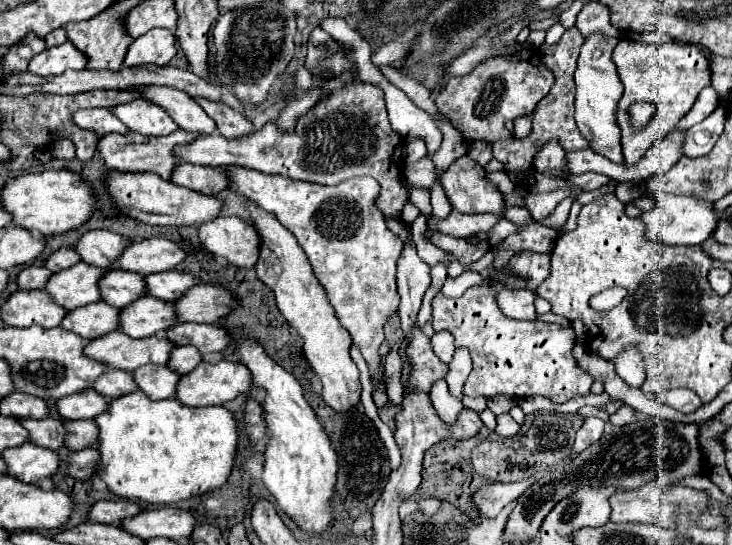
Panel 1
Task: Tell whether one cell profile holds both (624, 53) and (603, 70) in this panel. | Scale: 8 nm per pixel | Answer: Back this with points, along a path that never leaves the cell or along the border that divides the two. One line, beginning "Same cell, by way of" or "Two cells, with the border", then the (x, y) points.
Two cells, with the border (621, 38), (613, 51), (612, 60), (616, 65), (619, 79), (624, 87), (616, 112), (616, 122), (620, 129), (622, 148)

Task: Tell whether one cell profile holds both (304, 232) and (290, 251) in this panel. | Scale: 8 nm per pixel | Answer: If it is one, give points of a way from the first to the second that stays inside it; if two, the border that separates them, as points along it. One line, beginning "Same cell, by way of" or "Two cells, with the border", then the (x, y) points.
Two cells, with the border (270, 213), (270, 216), (275, 216), (279, 223), (295, 236), (299, 245), (307, 254), (313, 266), (315, 277), (318, 280)

